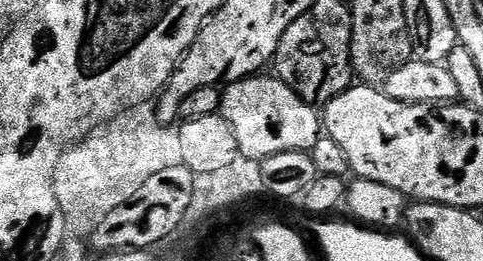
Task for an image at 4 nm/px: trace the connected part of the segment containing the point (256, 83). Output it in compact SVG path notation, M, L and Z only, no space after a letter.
M250 77L228 84L221 91L219 114L231 125L235 133L237 150L243 158L258 161L275 153L288 151L312 152L315 141L322 138L323 119L315 112L314 104L305 103L282 79Z

